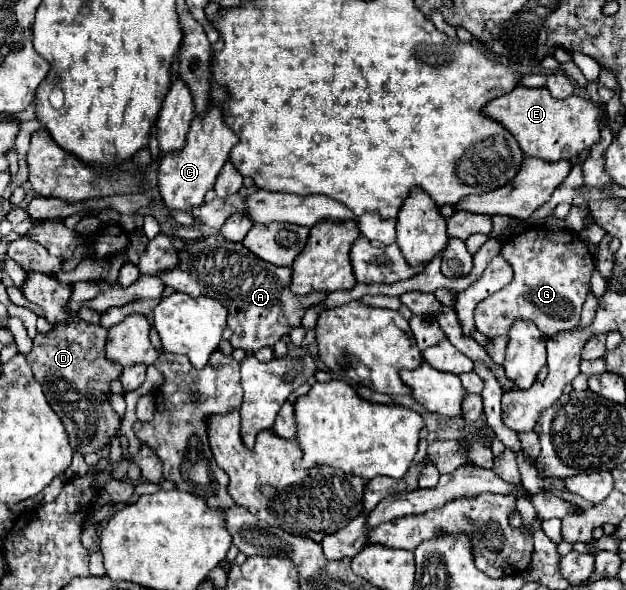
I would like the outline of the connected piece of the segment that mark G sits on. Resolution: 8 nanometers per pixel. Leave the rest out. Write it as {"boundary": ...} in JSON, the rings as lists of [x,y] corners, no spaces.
{"boundary":[[[529,227],[527,231],[521,231],[513,235],[513,239],[505,241],[499,255],[511,265],[513,281],[505,289],[499,289],[491,297],[477,303],[477,331],[493,339],[497,335],[507,335],[515,319],[525,319],[533,321],[543,337],[551,337],[579,325],[581,307],[589,295],[595,261],[589,247],[577,233]]]}

